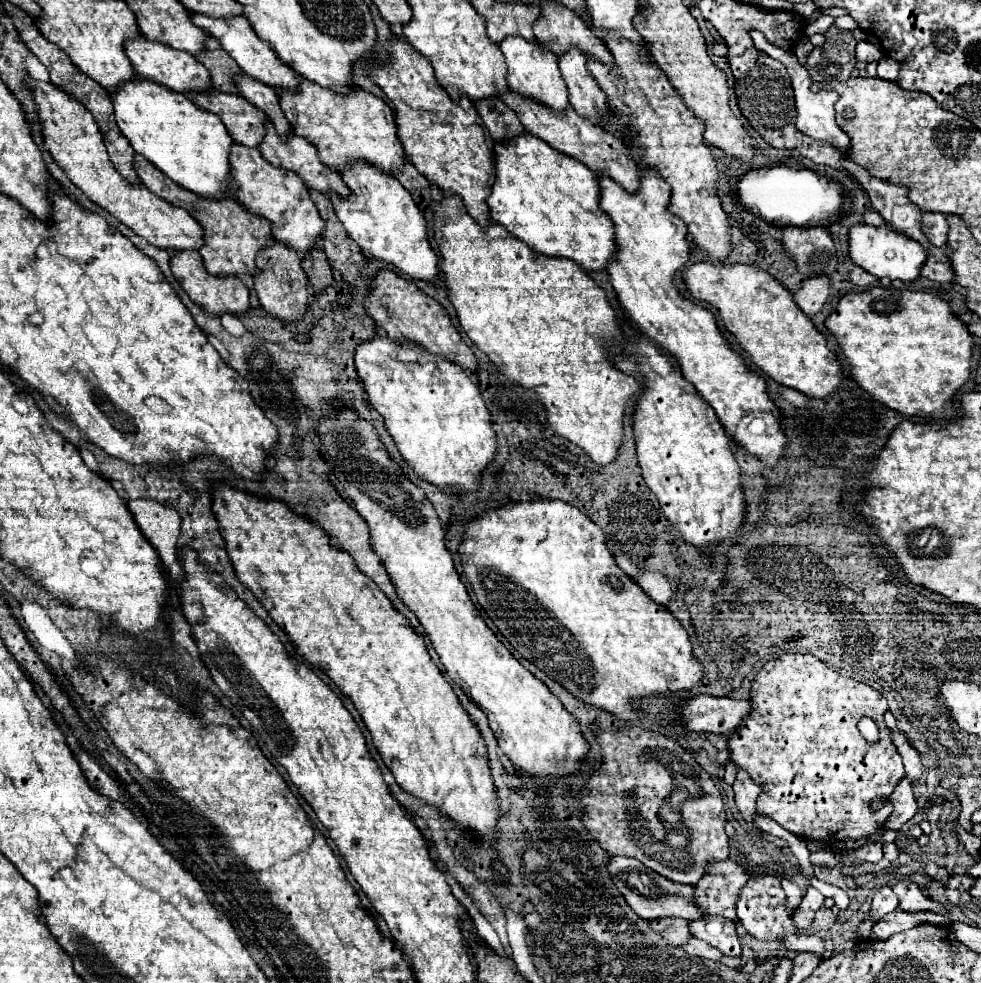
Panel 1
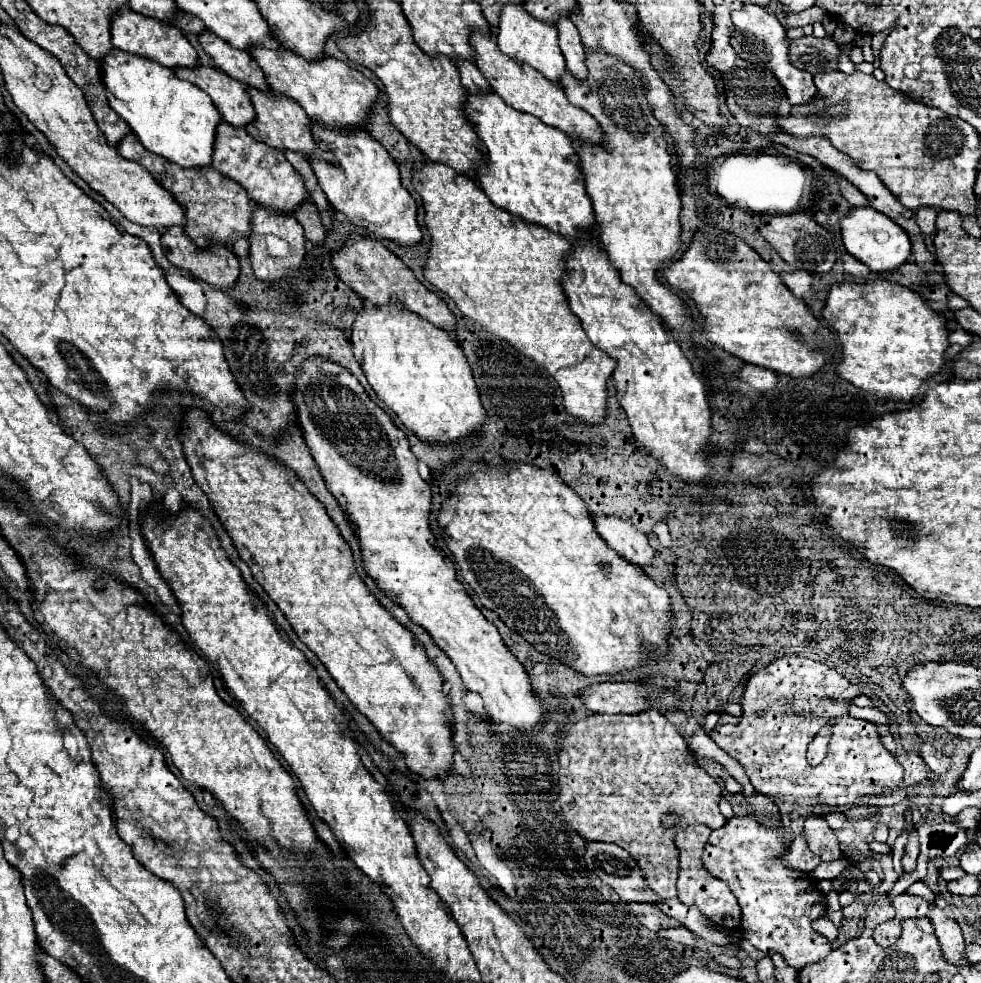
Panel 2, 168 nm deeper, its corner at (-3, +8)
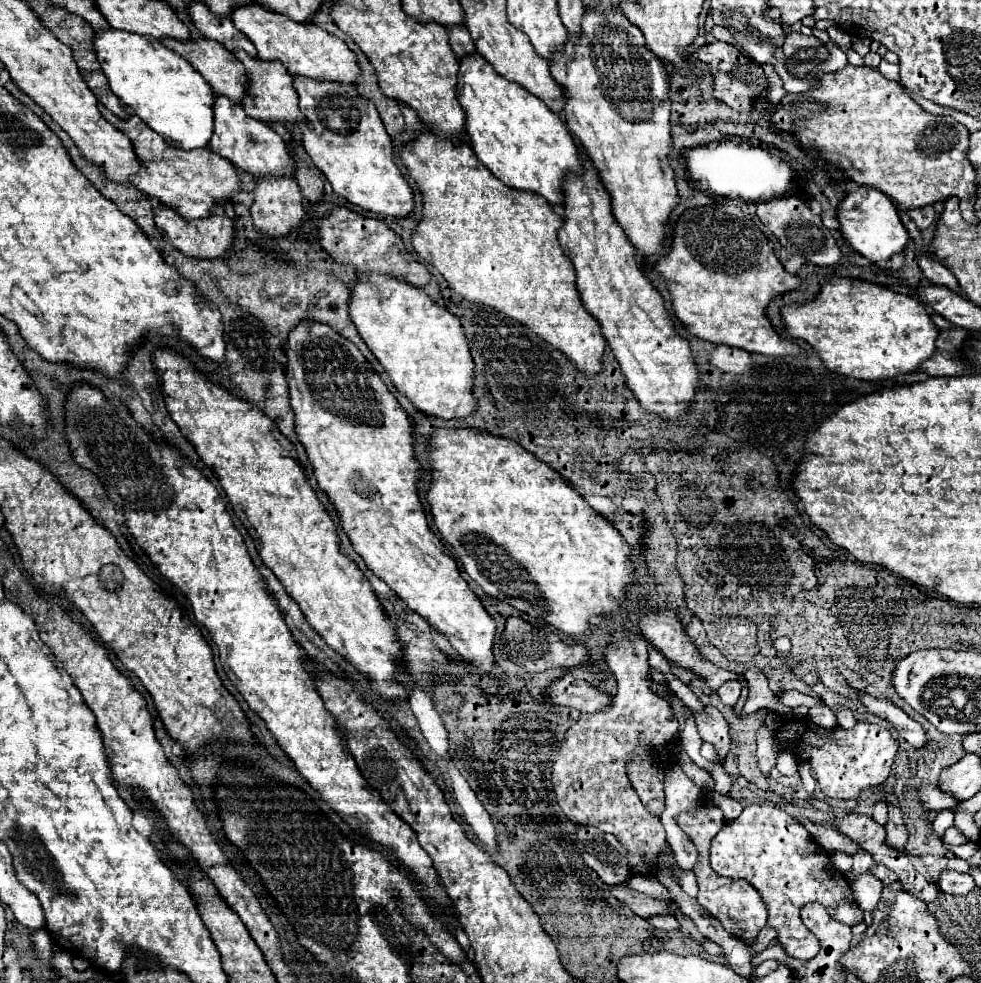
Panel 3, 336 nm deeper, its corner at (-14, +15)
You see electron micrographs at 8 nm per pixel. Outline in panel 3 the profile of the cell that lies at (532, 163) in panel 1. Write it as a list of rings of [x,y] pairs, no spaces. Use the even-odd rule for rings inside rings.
[[[470,53],[470,57],[460,59],[456,91],[458,91],[458,101],[466,113],[466,135],[470,137],[478,161],[508,187],[514,187],[518,191],[536,191],[548,203],[562,203],[564,201],[562,181],[566,173],[582,171],[582,159],[578,155],[578,147],[574,139],[568,133],[566,123],[556,113],[552,113],[546,107],[546,103],[540,101],[536,95],[528,93],[518,83],[498,75],[494,67],[480,53]]]

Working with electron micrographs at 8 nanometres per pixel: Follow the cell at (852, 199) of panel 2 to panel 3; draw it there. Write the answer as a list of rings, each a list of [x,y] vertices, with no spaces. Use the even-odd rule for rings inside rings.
[[[762,64],[764,69],[764,73],[768,79],[768,99],[769,99],[769,106],[767,108],[768,114],[772,114],[774,109],[778,107],[778,103],[780,103],[782,97],[786,95],[786,91],[783,88],[783,82],[780,77],[775,72],[774,68],[770,64]]]

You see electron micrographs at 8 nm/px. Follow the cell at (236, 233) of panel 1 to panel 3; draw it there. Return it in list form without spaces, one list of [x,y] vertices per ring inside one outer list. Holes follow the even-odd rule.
[[[100,105],[100,111],[118,131],[130,137],[136,159],[142,165],[140,173],[130,177],[130,185],[134,185],[148,197],[154,197],[160,203],[178,209],[178,213],[182,213],[184,219],[204,219],[208,217],[208,211],[214,205],[224,205],[226,199],[232,199],[240,191],[240,179],[236,167],[228,159],[212,153],[210,149],[198,149],[186,153],[182,149],[166,145],[166,141],[162,141],[158,133],[154,133],[144,121],[140,121],[130,107],[126,107],[128,113],[126,119],[112,115],[104,105]]]

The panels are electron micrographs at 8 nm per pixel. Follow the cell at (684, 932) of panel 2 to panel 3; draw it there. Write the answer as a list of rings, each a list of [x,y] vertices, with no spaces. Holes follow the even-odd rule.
[[[660,913],[660,915],[654,915],[654,917],[648,917],[650,925],[658,927],[658,929],[666,929],[666,931],[674,931],[674,929],[680,929],[680,923],[674,915],[670,913]]]

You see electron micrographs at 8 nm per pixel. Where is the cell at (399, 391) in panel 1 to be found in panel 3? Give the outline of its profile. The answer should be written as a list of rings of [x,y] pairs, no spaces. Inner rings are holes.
[[[358,273],[348,313],[386,375],[414,407],[444,420],[465,419],[474,411],[474,361],[456,315],[434,303],[422,289],[382,273]]]

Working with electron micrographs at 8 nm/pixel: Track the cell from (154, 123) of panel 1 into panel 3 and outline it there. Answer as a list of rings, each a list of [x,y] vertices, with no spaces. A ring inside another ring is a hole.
[[[102,29],[94,31],[94,51],[100,61],[100,67],[104,75],[108,77],[110,89],[114,95],[128,107],[134,109],[134,113],[158,135],[162,135],[170,145],[178,149],[202,149],[208,147],[210,135],[212,135],[212,123],[214,123],[214,91],[212,87],[200,77],[200,73],[178,53],[172,49],[166,49],[158,39],[152,39],[148,35],[138,35],[130,31],[120,29]]]

